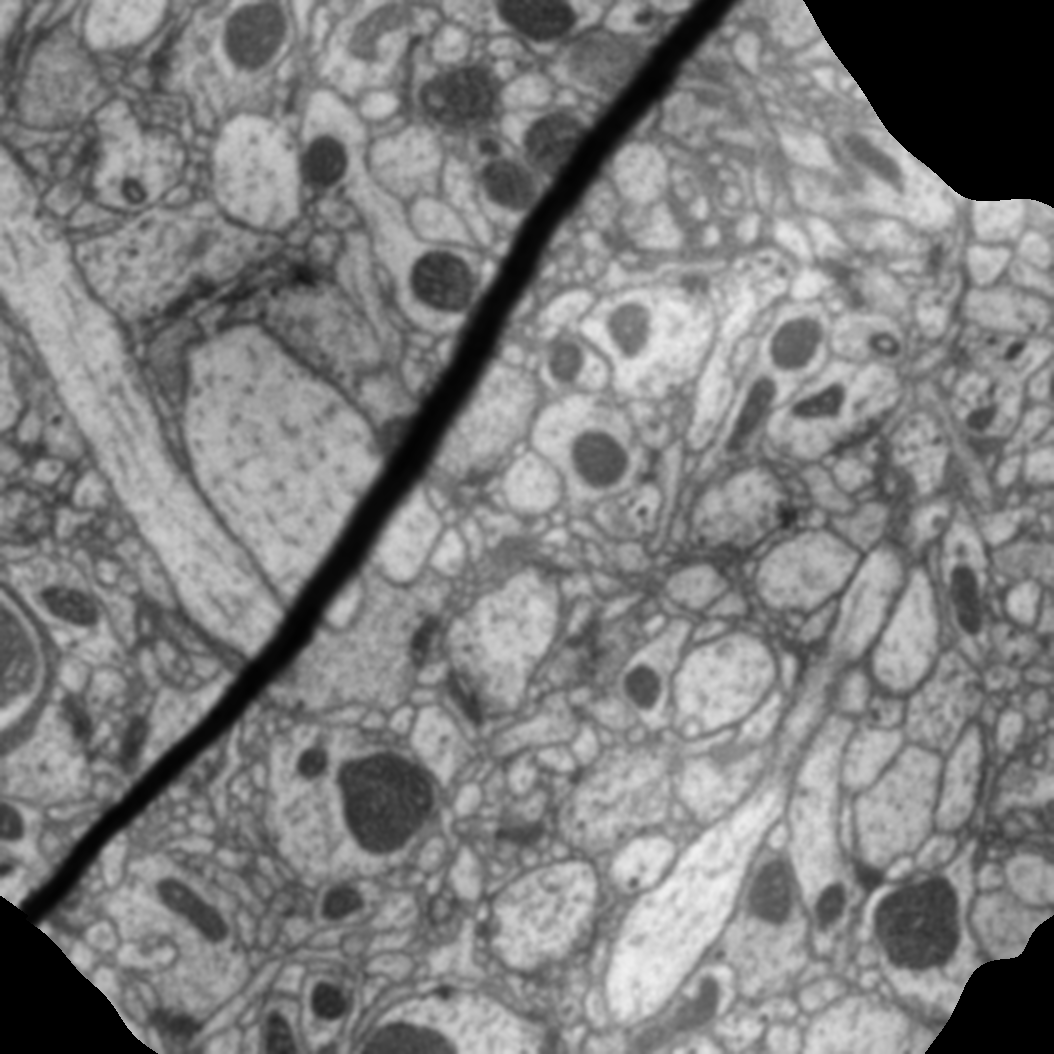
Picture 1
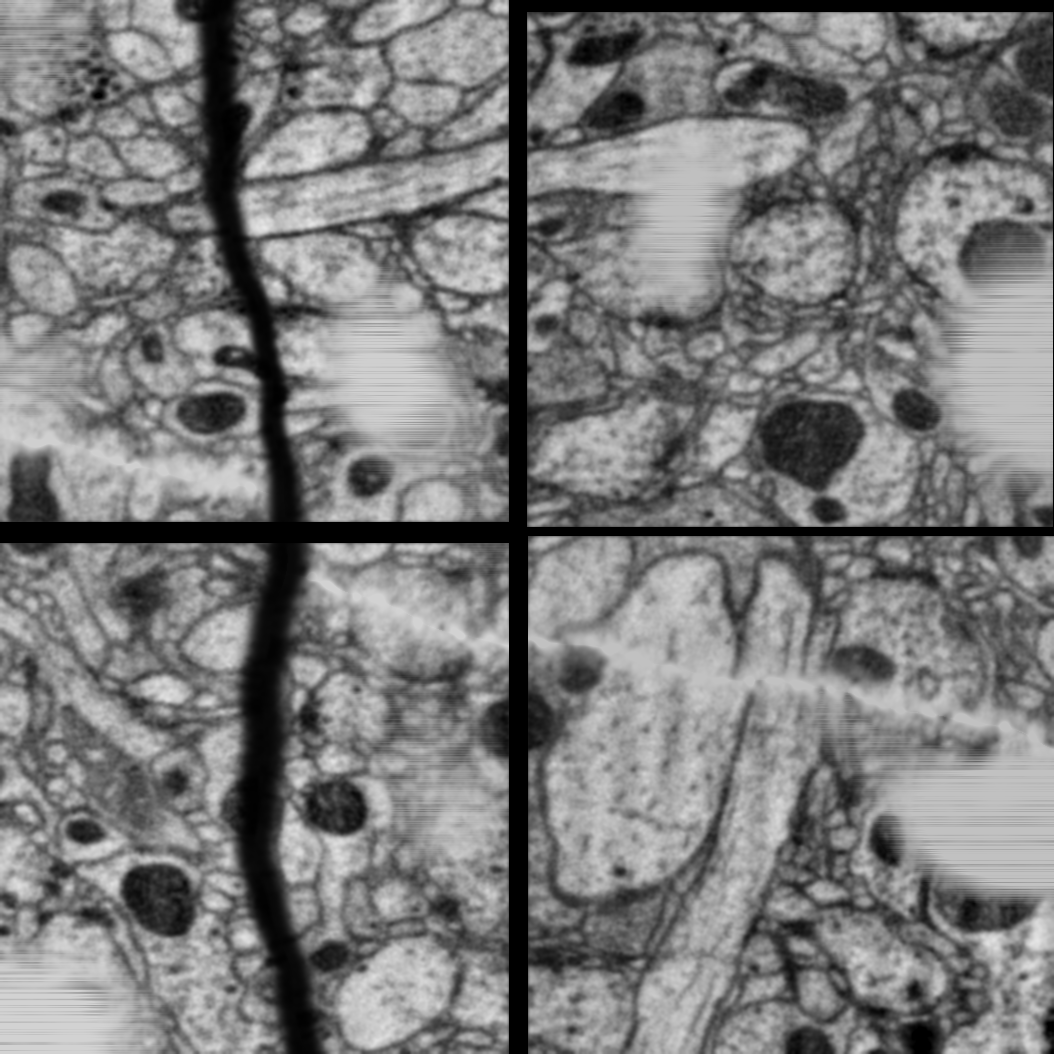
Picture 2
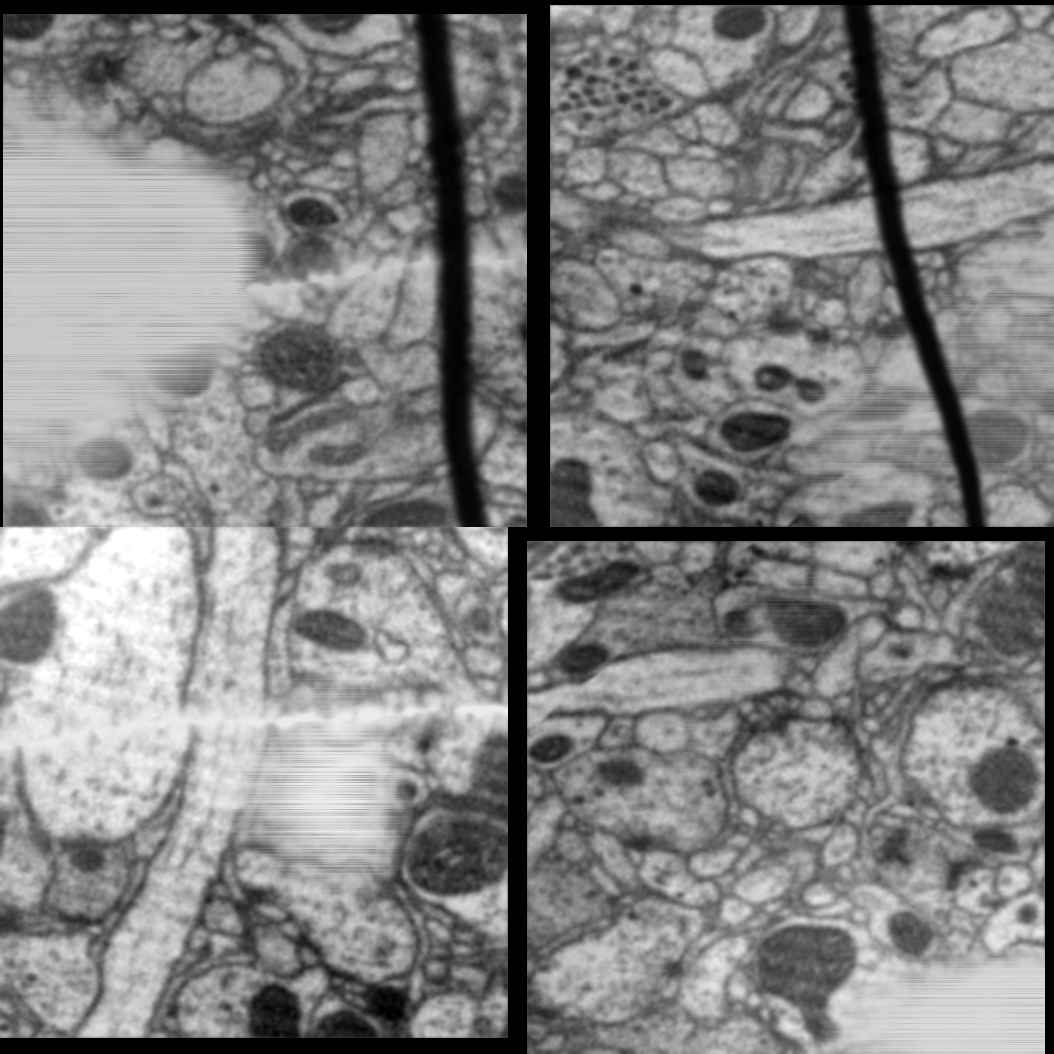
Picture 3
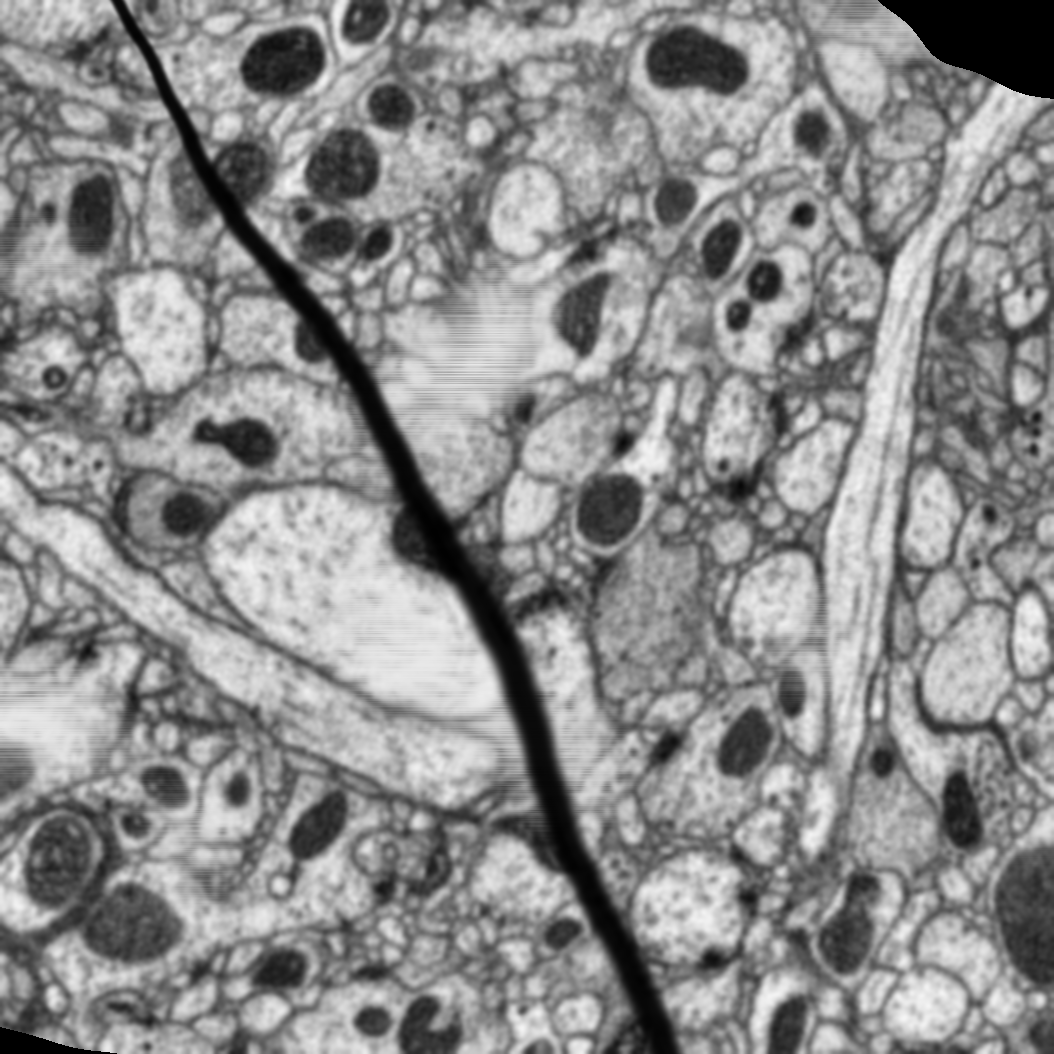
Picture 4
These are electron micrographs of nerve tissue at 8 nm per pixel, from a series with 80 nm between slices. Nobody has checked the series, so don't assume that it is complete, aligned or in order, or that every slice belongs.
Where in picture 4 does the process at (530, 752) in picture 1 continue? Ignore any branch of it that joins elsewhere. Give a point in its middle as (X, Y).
(632, 828)

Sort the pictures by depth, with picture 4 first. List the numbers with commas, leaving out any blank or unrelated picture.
4, 3, 2, 1

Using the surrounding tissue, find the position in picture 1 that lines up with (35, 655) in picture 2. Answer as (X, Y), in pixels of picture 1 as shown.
(740, 57)

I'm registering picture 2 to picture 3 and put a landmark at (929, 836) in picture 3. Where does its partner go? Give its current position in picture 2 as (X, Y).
(932, 312)

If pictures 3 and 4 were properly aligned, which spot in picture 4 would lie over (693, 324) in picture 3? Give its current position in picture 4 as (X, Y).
(837, 226)

